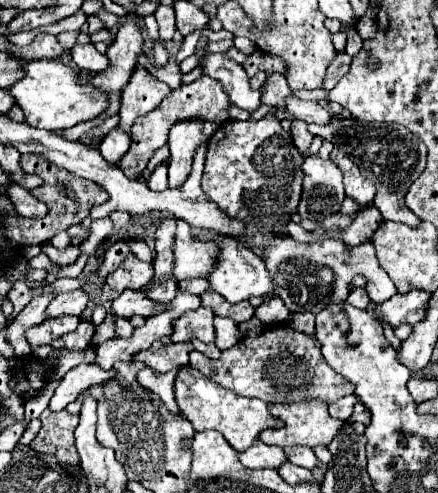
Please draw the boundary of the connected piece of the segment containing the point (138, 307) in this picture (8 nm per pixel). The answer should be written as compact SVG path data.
M125 290L111 304L113 314L123 316L123 318L131 318L133 314L139 314L139 316L147 318L147 316L153 316L153 314L161 312L161 308L163 308L163 304L147 298L147 294L143 290Z

